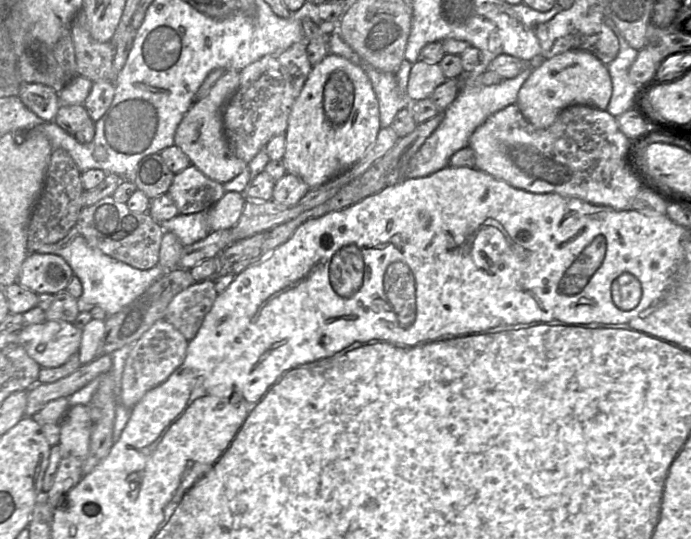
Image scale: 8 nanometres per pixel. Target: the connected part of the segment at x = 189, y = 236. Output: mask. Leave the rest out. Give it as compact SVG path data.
M207 212L178 214L174 218L158 223L164 232L175 234L183 246L191 245L207 237L211 230L207 222Z

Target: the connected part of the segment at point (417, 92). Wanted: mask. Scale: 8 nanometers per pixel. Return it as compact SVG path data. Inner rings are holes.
M420 58L412 64L406 95L411 102L429 98L445 80L439 64L431 64Z

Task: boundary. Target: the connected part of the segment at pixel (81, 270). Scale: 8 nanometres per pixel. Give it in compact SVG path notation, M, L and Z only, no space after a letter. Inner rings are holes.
M75 226L70 229L62 240L55 244L41 246L37 250L37 253L61 256L71 267L73 274L81 281L83 293L78 299L81 306L84 309L100 306L106 312L107 316L118 313L132 303L154 281L168 271L159 265L148 270L140 270L118 261L104 254L99 249L91 247Z

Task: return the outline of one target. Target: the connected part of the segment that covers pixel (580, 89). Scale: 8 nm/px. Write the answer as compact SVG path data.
M572 49L545 59L532 70L531 75L519 90L516 104L524 118L537 129L546 129L553 124L559 113L565 108L576 105L590 105L606 110L612 95L612 82L607 65L594 54L586 50Z

